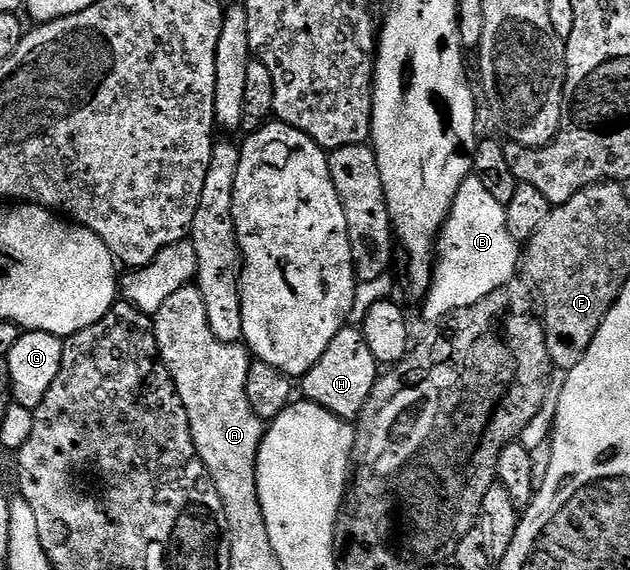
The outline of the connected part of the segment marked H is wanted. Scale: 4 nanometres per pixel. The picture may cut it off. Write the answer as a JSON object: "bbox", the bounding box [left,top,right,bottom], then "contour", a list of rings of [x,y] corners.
{"bbox":[299,327,379,422],"contour":[[[353,327],[341,328],[323,358],[299,380],[300,391],[301,388],[305,391],[304,399],[310,405],[323,408],[328,415],[337,416],[346,422],[356,421],[360,417],[379,379],[379,365],[375,354],[371,352],[371,346],[365,341],[364,331],[360,327]]]}

